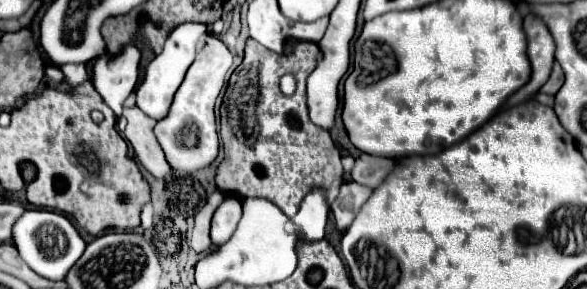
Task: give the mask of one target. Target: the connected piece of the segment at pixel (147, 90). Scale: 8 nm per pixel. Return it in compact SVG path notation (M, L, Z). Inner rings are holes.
M183 23L179 27L175 27L169 35L169 39L165 41L165 47L163 51L147 65L147 71L145 71L145 77L143 77L143 83L136 88L136 105L149 117L153 119L163 119L171 107L171 101L173 101L173 95L175 91L179 89L189 65L193 63L195 59L195 45L199 41L199 37L207 31L207 25L203 23Z

